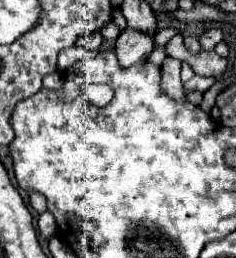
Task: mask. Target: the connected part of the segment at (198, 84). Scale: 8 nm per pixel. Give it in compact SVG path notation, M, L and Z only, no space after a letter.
M194 76L192 80L188 80L184 86L188 88L188 90L200 90L200 92L206 92L212 84L216 82L216 78L214 76L210 76L210 78L206 78L206 76Z

